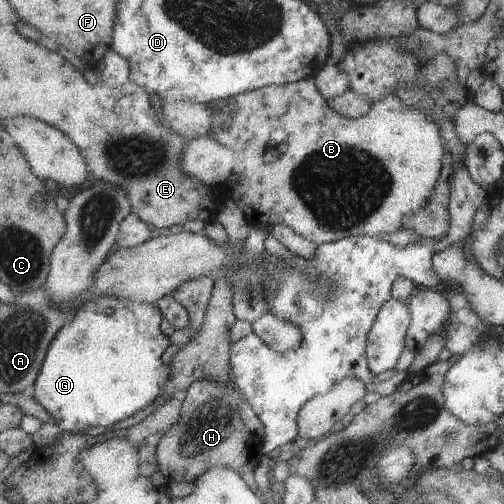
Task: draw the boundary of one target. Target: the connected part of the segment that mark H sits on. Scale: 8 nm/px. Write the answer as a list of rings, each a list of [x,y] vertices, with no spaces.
[[[203,378],[195,382],[182,399],[182,417],[163,437],[158,448],[159,468],[166,481],[195,484],[209,470],[227,466],[242,475],[247,486],[266,502],[264,494],[257,489],[255,480],[255,468],[261,464],[264,442],[243,419],[242,408],[246,397],[241,388],[237,384],[223,386],[223,382],[215,382],[215,378]]]

